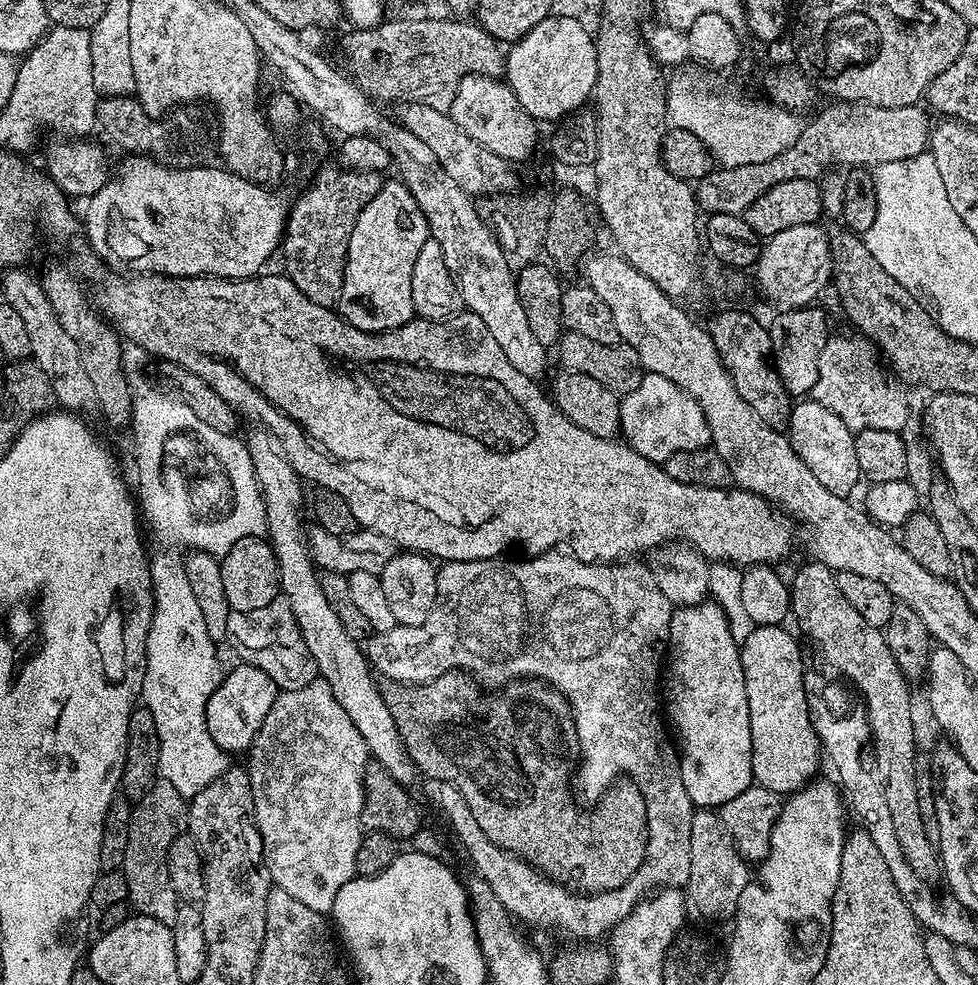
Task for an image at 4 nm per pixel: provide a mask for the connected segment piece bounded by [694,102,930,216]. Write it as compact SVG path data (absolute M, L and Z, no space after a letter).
M832 102L825 112L820 112L808 125L804 124L799 129L797 141L792 146L787 146L780 154L749 165L734 166L733 168L717 167L708 175L702 177L695 185L697 205L705 208L705 213L741 215L758 198L773 188L778 182L790 182L794 178L803 180L821 179L824 168L832 168L835 164L848 164L847 166L875 166L887 160L908 160L916 156L929 143L930 123L928 116L923 112L923 107L911 104L897 108L879 108L873 104L863 102Z

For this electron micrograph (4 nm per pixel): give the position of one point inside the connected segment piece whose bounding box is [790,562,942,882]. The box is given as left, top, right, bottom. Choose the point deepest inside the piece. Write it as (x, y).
(848, 643)

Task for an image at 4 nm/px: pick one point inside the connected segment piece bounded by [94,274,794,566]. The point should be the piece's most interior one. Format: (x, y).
(438, 444)

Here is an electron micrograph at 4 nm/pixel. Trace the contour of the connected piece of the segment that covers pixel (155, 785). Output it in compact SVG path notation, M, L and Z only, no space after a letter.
M157 778L146 790L141 800L135 801L132 816L128 820L128 837L122 871L126 878L127 903L141 916L149 916L158 922L171 926L178 918L180 904L170 886L168 873L168 851L174 842L187 829L189 801L170 782Z

